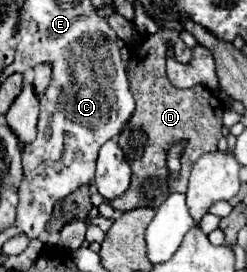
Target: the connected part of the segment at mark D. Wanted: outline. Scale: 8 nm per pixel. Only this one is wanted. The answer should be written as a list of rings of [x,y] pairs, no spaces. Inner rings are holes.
[[[166,28],[166,30],[158,30],[156,34],[150,34],[144,42],[136,44],[128,60],[126,72],[128,72],[130,92],[136,100],[136,110],[132,118],[126,122],[124,130],[120,132],[118,144],[124,150],[124,156],[132,168],[132,180],[122,196],[112,198],[108,202],[114,210],[120,212],[142,208],[142,206],[156,210],[172,192],[186,192],[188,176],[194,162],[200,156],[214,152],[218,140],[222,138],[224,104],[212,90],[206,90],[204,86],[194,86],[188,90],[178,90],[176,86],[172,86],[166,76],[168,50],[174,52],[174,58],[178,62],[186,64],[192,58],[190,48],[178,36],[178,30]],[[176,142],[184,142],[186,146],[180,156],[180,164],[182,164],[180,176],[172,180],[166,168],[166,156],[170,146],[174,146]]]

